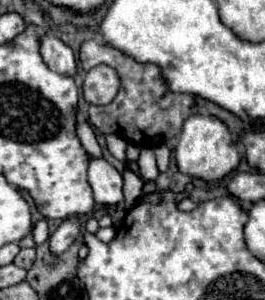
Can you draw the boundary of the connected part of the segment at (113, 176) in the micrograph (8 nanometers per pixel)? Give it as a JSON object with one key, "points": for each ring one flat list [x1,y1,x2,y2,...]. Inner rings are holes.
{"points":[[91,159,89,183,93,187,97,205,117,207,123,203,123,177,105,159]]}

